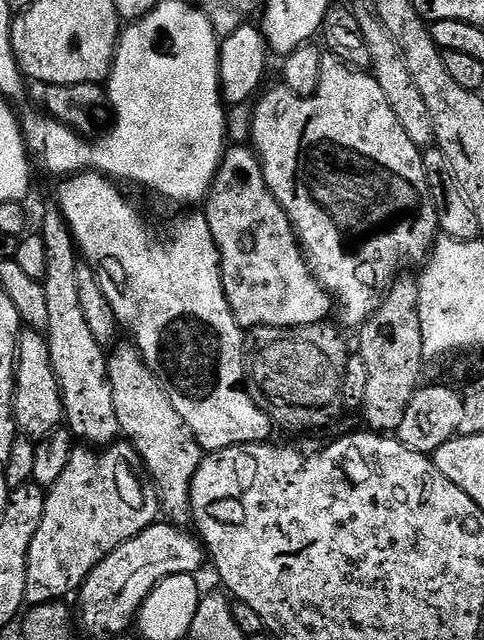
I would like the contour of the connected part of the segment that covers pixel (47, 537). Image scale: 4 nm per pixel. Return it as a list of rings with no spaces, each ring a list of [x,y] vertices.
[[[114,441],[101,450],[93,450],[85,445],[74,446],[71,461],[67,461],[67,469],[59,476],[59,481],[47,489],[43,505],[43,521],[39,521],[39,529],[31,541],[31,549],[27,553],[27,585],[25,586],[25,602],[29,607],[38,607],[44,603],[56,603],[68,600],[68,595],[80,592],[83,581],[123,541],[131,541],[143,529],[147,529],[159,519],[159,500],[157,488],[147,478],[141,466],[141,458],[128,441]]]

